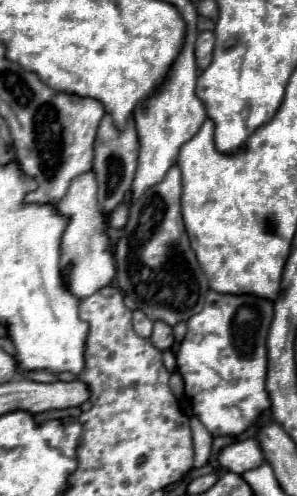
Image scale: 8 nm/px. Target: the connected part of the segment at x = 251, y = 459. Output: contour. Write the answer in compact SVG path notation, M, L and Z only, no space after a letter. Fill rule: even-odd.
M246 438L240 442L232 442L218 454L218 464L224 470L230 470L234 474L242 474L246 470L252 470L264 462L262 450L258 440Z

